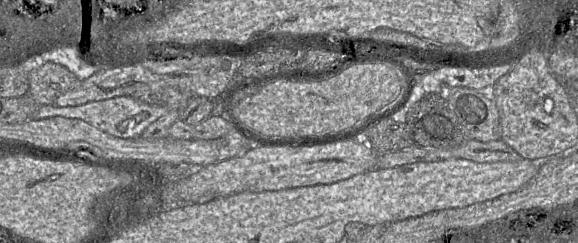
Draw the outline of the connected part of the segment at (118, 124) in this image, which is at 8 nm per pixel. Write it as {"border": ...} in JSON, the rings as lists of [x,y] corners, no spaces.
{"border":[[[120,96],[111,99],[89,102],[80,106],[58,107],[53,105],[38,106],[29,120],[42,120],[51,117],[64,117],[82,120],[95,128],[112,136],[128,139],[141,137],[142,132],[153,122],[169,111],[167,106],[151,105],[136,100],[130,96]]]}

